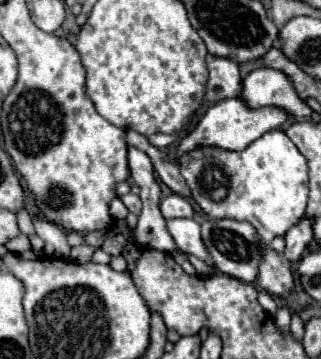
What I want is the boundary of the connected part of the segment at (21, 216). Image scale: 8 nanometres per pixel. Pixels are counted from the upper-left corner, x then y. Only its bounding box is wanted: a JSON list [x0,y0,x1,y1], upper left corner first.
[17,210,35,236]

